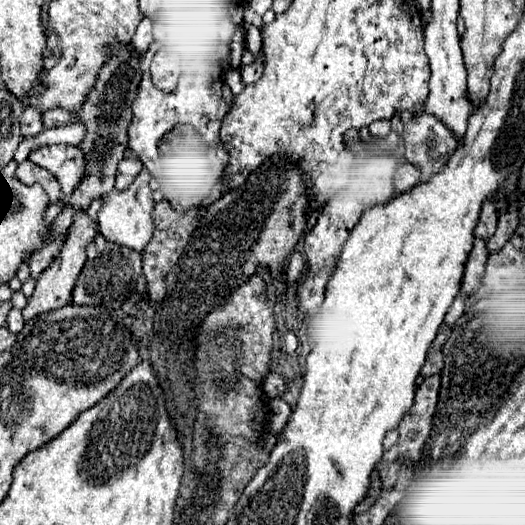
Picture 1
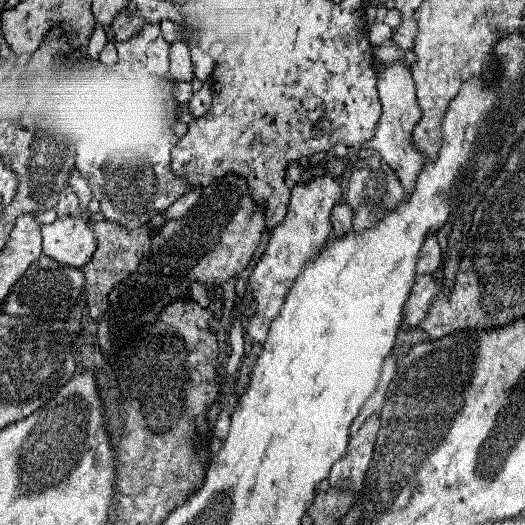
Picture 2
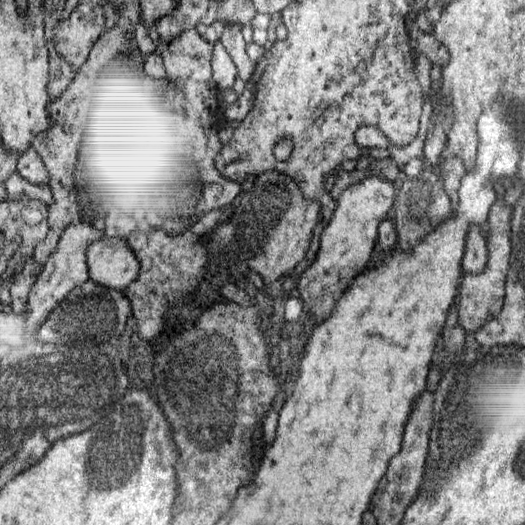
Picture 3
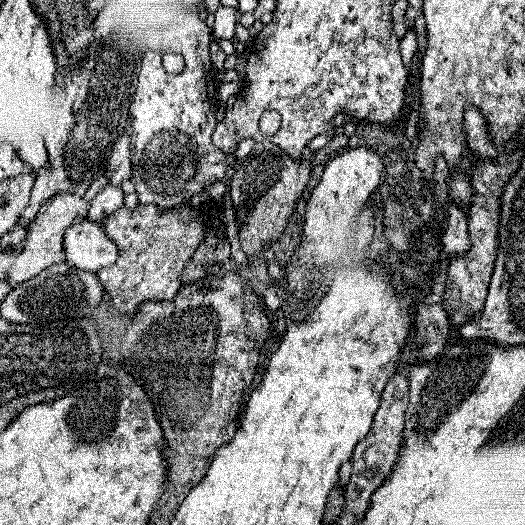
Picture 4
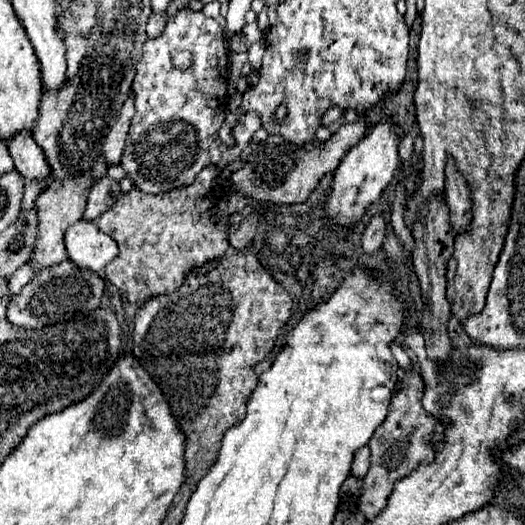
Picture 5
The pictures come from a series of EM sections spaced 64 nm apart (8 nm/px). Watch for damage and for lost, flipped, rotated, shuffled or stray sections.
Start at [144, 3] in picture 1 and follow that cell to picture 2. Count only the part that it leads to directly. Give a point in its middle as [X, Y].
[109, 0]

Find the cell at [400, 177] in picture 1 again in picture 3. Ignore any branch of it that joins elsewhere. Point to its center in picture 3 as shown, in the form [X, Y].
[387, 240]

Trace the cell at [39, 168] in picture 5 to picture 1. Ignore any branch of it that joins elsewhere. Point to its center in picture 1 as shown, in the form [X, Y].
[32, 122]

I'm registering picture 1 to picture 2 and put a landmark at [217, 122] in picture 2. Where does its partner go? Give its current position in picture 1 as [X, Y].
[268, 89]

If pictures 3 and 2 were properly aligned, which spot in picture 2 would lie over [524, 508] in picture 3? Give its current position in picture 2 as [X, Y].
[481, 515]

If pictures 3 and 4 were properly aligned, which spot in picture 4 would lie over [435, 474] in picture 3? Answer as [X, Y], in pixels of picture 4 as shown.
[401, 454]

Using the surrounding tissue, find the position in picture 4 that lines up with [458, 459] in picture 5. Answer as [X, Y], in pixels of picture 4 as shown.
[436, 472]

